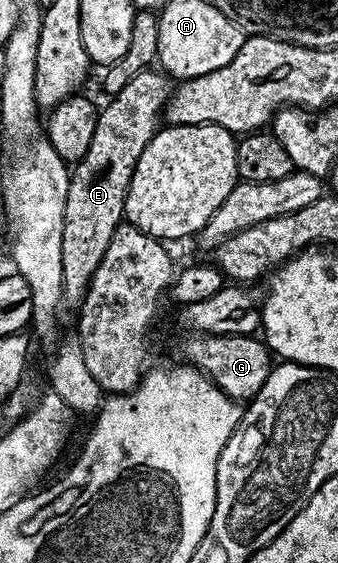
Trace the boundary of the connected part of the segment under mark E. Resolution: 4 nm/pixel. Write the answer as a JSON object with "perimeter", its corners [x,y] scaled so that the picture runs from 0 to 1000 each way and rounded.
{"perimeter":[[[476,123],[417,124],[325,183],[290,197],[284,234],[272,234],[272,256],[243,282],[216,290],[201,355],[189,362],[189,412],[178,426],[178,476],[183,478],[183,533],[201,545],[243,542],[260,519],[260,504],[331,433],[331,419],[364,400],[373,378],[373,350],[391,320],[391,306],[438,256],[473,229],[491,179],[509,165],[509,146]]]}

